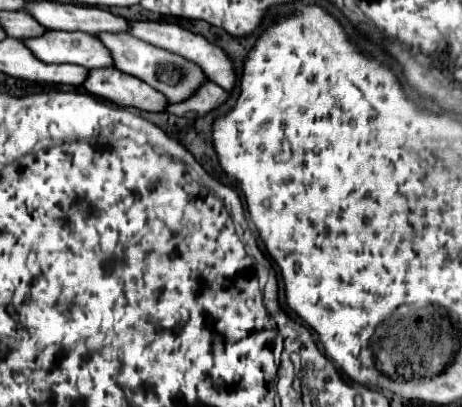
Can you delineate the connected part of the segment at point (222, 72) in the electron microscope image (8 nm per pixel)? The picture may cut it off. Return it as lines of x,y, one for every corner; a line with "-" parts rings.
153,21
131,23
129,33
135,35
135,37
139,37
139,39
143,39
143,41
147,41
147,43
151,43
151,45
155,45
155,47
161,47
161,49
167,49
171,53
183,55
185,59
197,63
205,71
205,75
211,81
215,81
219,87
223,87
225,91
231,93
235,89
237,77
235,77
235,65
233,65
233,61
227,57
227,53
221,47
211,45
203,35
195,35
195,33
191,33
191,31
175,25
175,23
153,23

